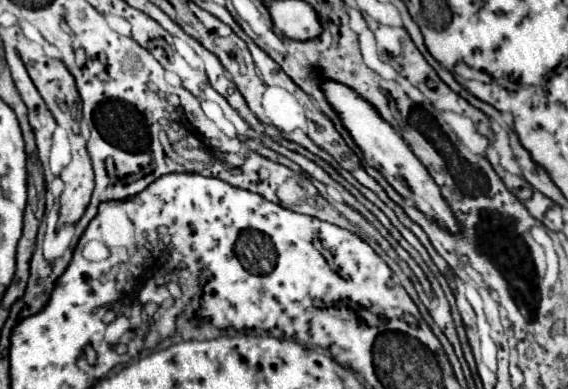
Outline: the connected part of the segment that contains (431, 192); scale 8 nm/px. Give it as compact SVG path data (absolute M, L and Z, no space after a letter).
M321 80L321 90L327 98L327 102L331 104L331 108L337 112L337 116L341 118L343 126L347 128L347 132L351 134L351 138L355 140L355 144L361 148L363 156L367 162L371 162L381 174L383 178L407 200L413 200L415 206L435 218L443 228L447 228L449 232L457 232L459 230L459 222L455 220L453 212L449 210L447 202L443 200L439 186L433 182L433 178L429 176L427 168L417 160L417 156L411 152L411 148L407 146L407 142L401 138L401 134L387 124L379 112L375 112L375 108L363 100L353 88L347 88L345 84L339 84L337 80Z

